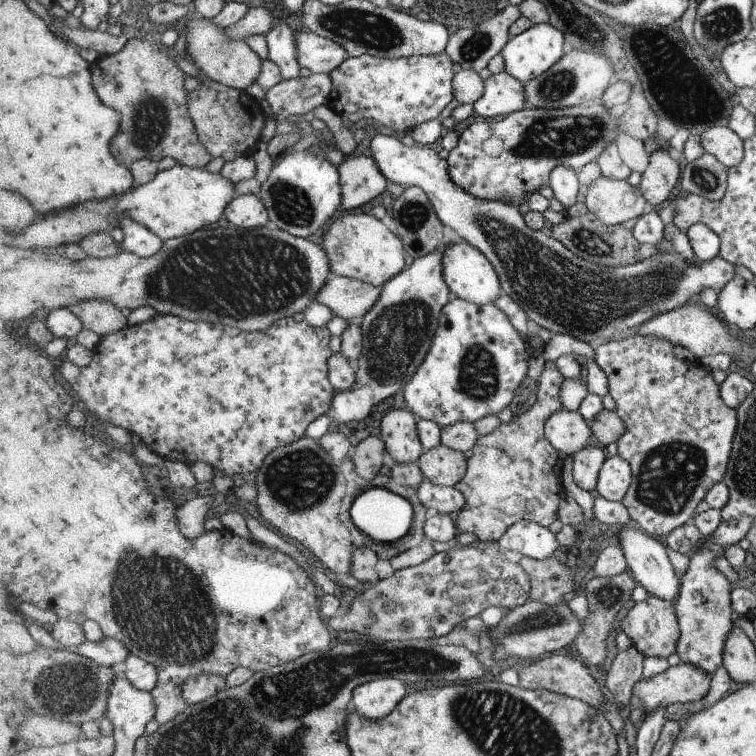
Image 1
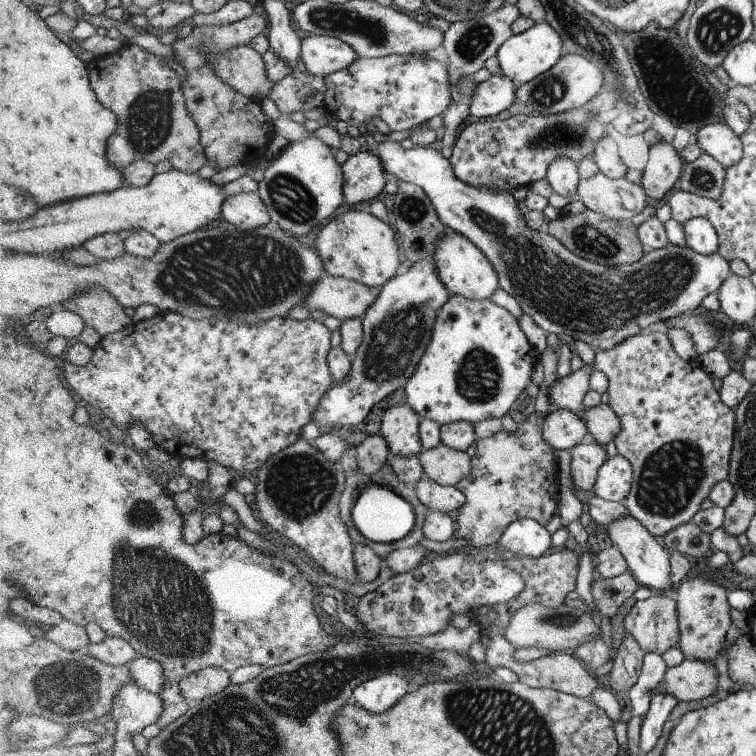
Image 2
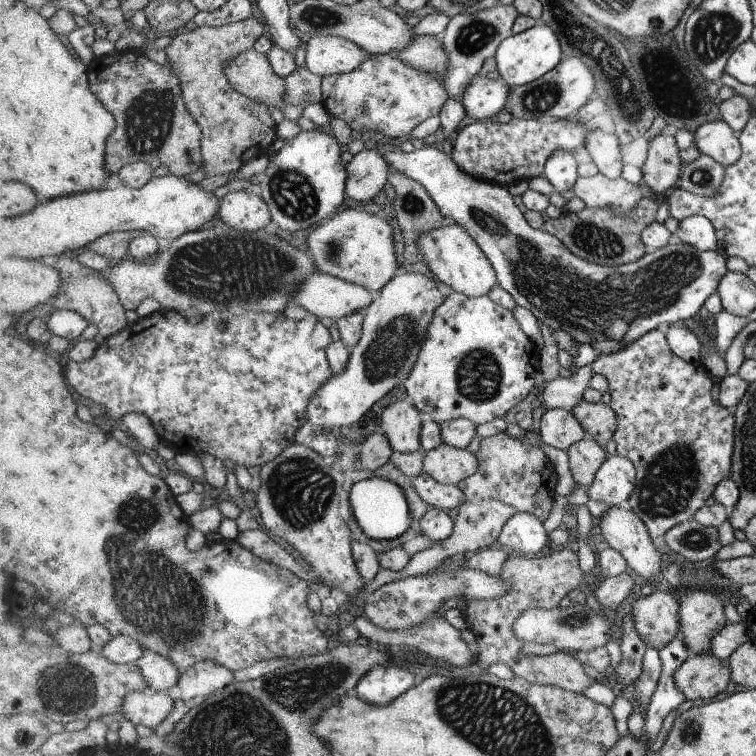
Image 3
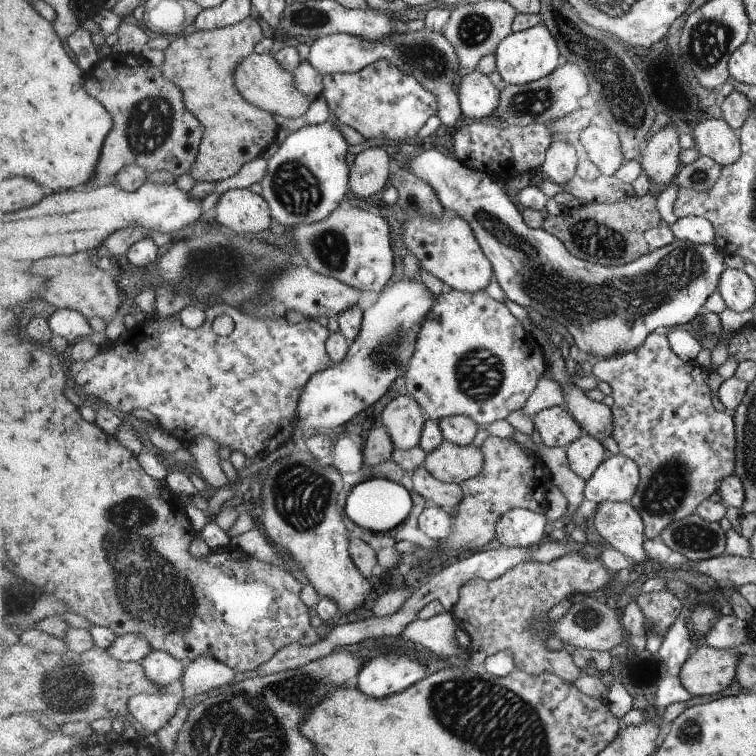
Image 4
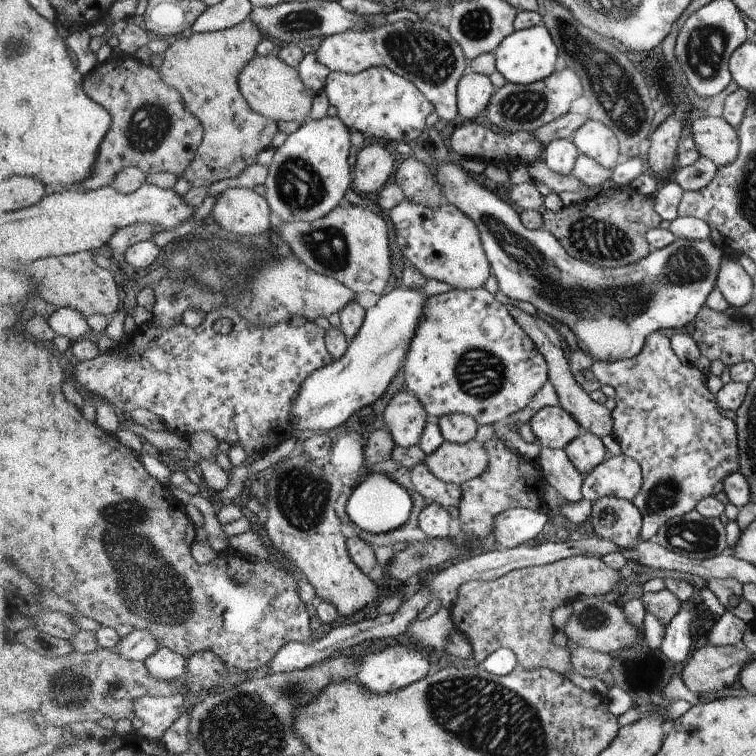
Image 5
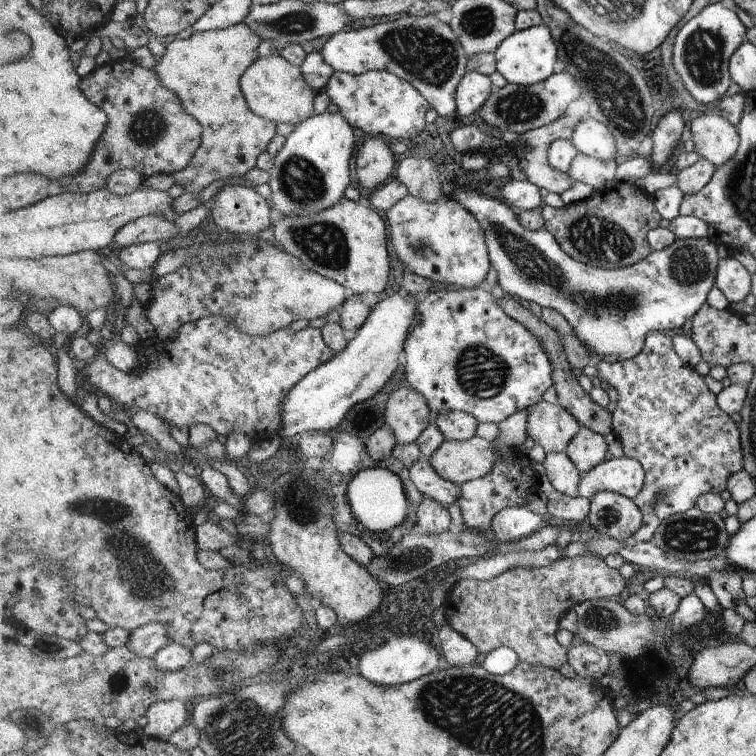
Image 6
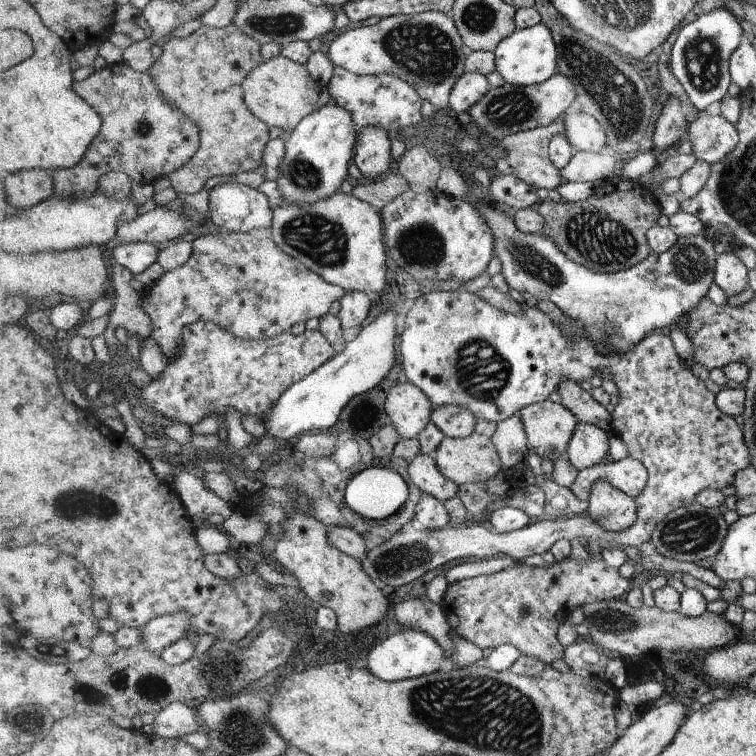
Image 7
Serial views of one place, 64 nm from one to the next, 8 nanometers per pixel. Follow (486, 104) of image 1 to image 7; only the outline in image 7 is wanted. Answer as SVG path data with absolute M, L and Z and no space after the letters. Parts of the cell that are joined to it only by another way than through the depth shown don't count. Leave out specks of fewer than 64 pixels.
M465 71L452 89L449 106L457 113L468 112L472 105L478 104L481 98L489 92L490 87L486 75Z

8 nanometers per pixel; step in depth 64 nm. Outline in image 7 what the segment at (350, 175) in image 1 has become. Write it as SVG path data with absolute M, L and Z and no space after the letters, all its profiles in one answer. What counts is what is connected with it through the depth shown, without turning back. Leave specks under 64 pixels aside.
M370 125L359 129L357 145L354 160L364 174L364 180L374 180L369 176L378 176L388 170L392 154L390 154L390 140L383 126Z

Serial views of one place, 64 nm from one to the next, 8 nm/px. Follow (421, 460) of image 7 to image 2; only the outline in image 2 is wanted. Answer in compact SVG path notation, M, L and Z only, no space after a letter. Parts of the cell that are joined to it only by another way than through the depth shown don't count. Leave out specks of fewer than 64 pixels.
M423 476L416 484L417 497L428 509L442 512L458 510L465 503L465 496L455 486L442 486Z

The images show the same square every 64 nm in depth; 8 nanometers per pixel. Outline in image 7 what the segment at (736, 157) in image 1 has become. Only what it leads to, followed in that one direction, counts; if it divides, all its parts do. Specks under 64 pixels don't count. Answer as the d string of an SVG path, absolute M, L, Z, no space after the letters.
M721 114L698 115L697 120L687 127L692 152L697 160L711 165L726 158L738 144L739 134L736 134L736 129L729 119Z

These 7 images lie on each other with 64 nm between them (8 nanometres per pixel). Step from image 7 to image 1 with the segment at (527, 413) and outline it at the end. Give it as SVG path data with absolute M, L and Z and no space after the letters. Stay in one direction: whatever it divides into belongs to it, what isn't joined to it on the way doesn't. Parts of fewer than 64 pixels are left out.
M557 410L545 422L545 437L562 456L573 456L580 449L589 446L592 438L590 424L578 411Z

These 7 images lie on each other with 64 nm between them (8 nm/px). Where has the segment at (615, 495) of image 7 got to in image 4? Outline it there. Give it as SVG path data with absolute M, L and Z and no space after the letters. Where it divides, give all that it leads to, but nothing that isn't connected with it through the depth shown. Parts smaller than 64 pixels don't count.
M626 501L597 503L594 526L607 544L626 555L630 562L642 564L647 560L643 549L644 525L640 513Z

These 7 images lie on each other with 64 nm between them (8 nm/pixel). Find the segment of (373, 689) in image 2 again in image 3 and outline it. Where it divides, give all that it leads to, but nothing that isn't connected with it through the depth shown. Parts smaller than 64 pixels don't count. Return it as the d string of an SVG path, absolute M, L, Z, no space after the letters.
M392 663L386 668L378 666L368 672L366 676L362 677L361 680L357 682L357 686L353 690L353 693L366 702L375 705L385 705L391 700L394 700L394 697L400 696L409 688L412 688L414 682L416 682L416 675L413 670L411 671L406 667L401 667L400 665Z

